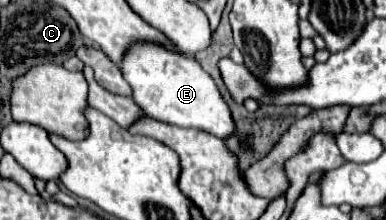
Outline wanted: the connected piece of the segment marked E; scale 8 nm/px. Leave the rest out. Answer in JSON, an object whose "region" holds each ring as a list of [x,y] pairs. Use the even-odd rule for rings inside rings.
{"region":[[[139,43],[125,53],[121,71],[133,87],[133,101],[145,111],[147,117],[183,129],[201,129],[219,139],[229,139],[235,133],[229,105],[225,103],[211,75],[205,73],[193,57],[173,53],[153,43]]]}

